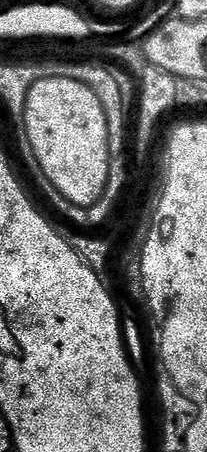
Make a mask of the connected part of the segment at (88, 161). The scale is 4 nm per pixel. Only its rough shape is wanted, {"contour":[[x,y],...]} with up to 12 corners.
{"contour":[[34,82],[22,123],[39,175],[100,204],[114,164],[92,87]]}

